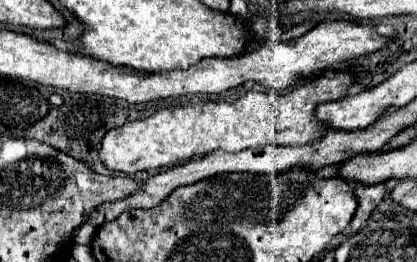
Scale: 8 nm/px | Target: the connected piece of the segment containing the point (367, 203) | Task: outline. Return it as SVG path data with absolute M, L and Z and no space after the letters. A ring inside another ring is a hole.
M383 182L383 184L375 184L375 186L363 186L363 184L357 184L355 186L355 198L357 198L357 210L355 210L355 216L351 220L351 226L349 226L349 234L347 236L353 236L359 232L359 228L363 226L363 222L369 220L371 212L377 208L377 204L383 200L387 188L391 186L391 182Z

